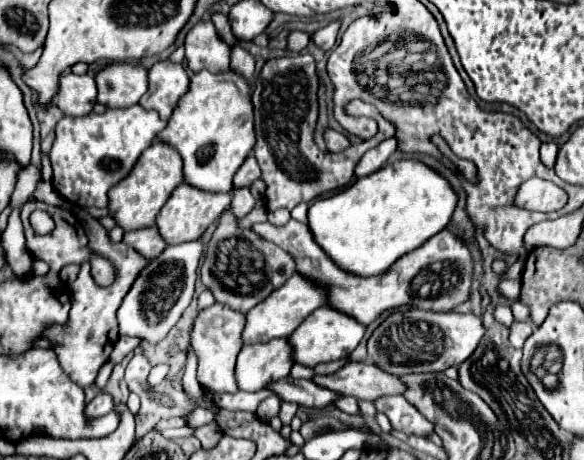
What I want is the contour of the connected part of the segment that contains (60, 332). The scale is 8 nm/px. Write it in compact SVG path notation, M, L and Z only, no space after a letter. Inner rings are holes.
M80 213L82 225L86 229L86 237L88 237L88 247L96 253L106 257L114 269L116 269L116 279L112 285L108 287L100 287L96 285L96 281L90 275L90 261L82 263L82 269L78 273L78 279L70 285L70 301L72 301L72 309L70 309L70 317L68 323L64 325L50 325L44 331L42 339L52 341L52 349L60 361L60 367L64 369L64 373L80 387L88 387L94 385L96 373L98 369L108 361L108 355L114 347L114 343L118 341L118 325L116 325L116 311L124 299L124 295L128 293L132 281L136 279L136 275L144 269L144 265L148 263L148 259L144 259L142 255L138 255L132 247L124 245L124 243L110 243L108 239L108 231L98 223L98 219L90 217L88 213Z

